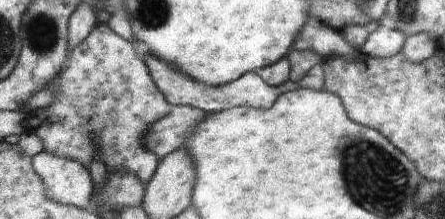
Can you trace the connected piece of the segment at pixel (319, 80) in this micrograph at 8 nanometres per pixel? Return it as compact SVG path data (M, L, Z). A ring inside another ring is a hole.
M148 52L143 58L150 69L150 74L154 82L158 85L158 89L162 91L168 102L173 106L187 105L190 107L197 107L206 113L216 113L238 106L268 109L275 104L275 101L277 101L279 96L283 93L299 89L321 90L325 85L325 65L323 63L316 64L311 75L305 76L305 78L301 79L299 82L287 80L282 85L271 86L255 72L242 74L241 77L225 83L224 85L211 86L191 78L177 65L166 61L164 58L156 57L153 53Z

